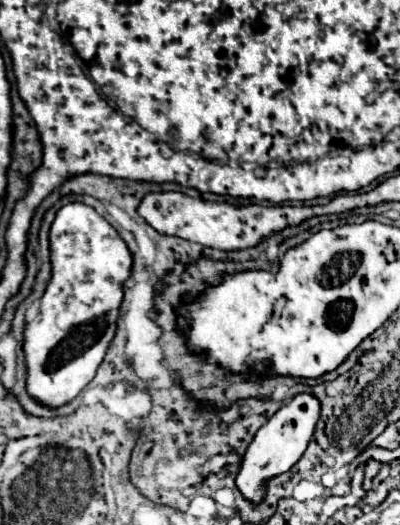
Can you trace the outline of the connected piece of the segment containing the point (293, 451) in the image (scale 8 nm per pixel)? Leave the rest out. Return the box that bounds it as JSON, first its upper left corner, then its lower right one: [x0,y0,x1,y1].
[235,395,319,505]

